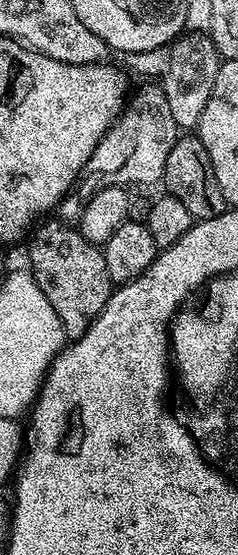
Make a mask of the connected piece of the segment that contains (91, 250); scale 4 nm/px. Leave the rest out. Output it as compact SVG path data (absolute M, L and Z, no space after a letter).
M59 218L45 219L35 229L31 240L27 267L34 282L38 282L42 294L46 294L50 306L54 306L65 337L69 341L82 338L82 334L86 334L88 327L98 318L114 291L101 245L91 244L80 233L79 227L64 224Z

